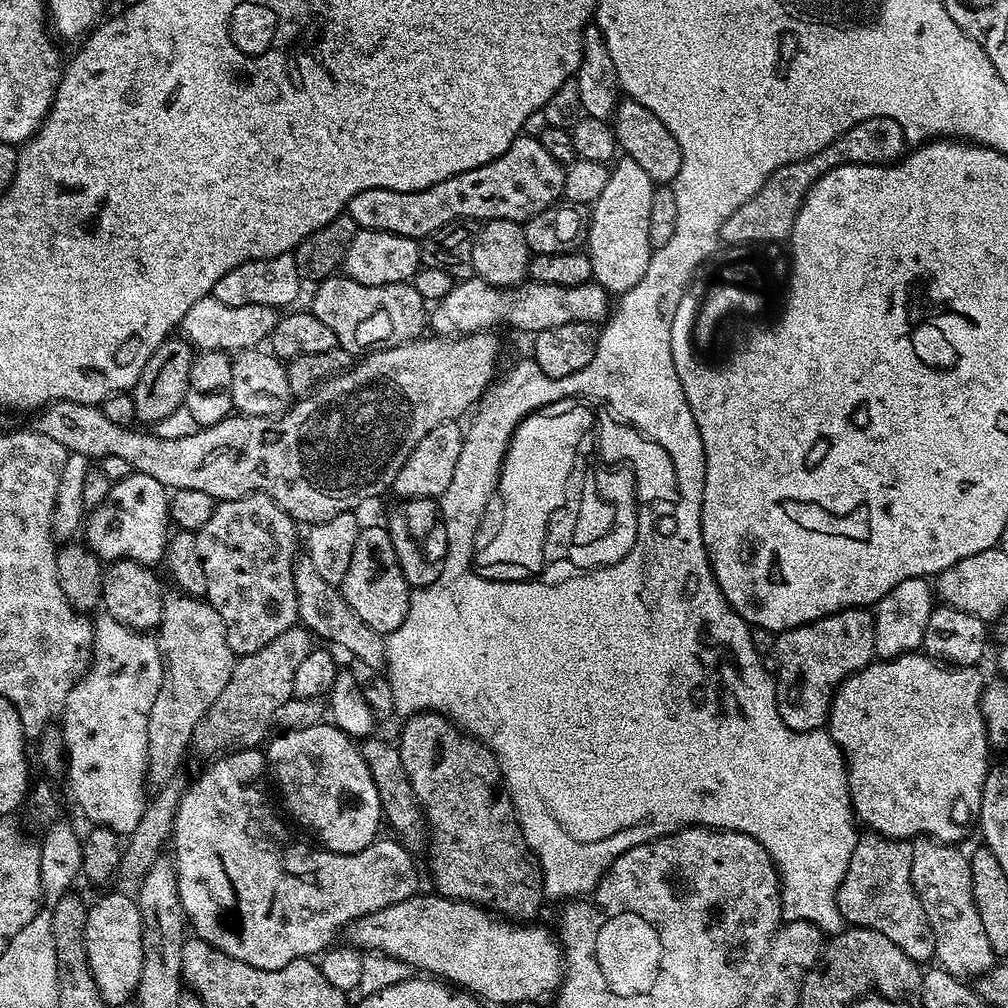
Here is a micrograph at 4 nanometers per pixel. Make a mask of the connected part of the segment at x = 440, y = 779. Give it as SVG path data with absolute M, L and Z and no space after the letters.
M418 712L415 716L409 716L403 721L404 729L400 732L398 747L402 766L406 766L406 778L410 778L410 786L420 803L420 809L424 812L426 825L426 856L432 859L432 880L436 883L435 891L442 896L449 896L452 900L470 900L480 907L489 909L513 922L532 922L537 919L540 907L546 904L544 895L544 871L526 838L520 829L520 823L516 817L516 811L512 805L512 799L504 783L504 776L500 773L500 764L496 756L481 740L475 736L469 736L462 728L457 728L447 716L438 712Z

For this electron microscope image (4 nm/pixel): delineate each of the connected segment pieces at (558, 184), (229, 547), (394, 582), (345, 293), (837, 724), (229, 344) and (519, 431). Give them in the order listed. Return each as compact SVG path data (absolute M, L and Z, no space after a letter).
M521 134L512 143L510 150L506 150L506 154L494 158L494 162L486 162L486 166L478 166L474 170L466 170L462 174L446 178L446 182L438 182L426 190L417 192L399 192L385 188L362 190L362 194L354 194L354 198L350 198L346 215L354 218L357 229L386 230L394 234L417 238L426 237L434 230L455 225L457 222L468 222L464 220L523 222L529 220L534 214L546 210L563 197L565 171L565 165L550 158L550 154L546 154L546 146L542 146L539 138Z
M254 492L237 500L221 500L215 505L210 520L195 533L202 570L206 576L206 599L218 610L222 626L226 626L226 642L239 658L262 650L266 642L274 642L278 634L297 627L298 594L294 594L292 565L296 563L296 531L298 525L282 506L268 496Z
M376 524L361 527L358 542L354 542L354 554L350 554L350 566L346 578L339 584L342 598L370 626L370 630L387 634L398 630L406 618L410 589L408 579L402 574L402 566L395 553L394 542L387 527Z
M337 274L319 281L315 288L310 311L323 324L330 326L337 345L346 349L349 354L364 354L392 348L396 344L405 344L408 340L425 335L430 312L422 294L418 294L418 290L410 282L362 286L362 282L354 282L348 276Z
M909 654L880 658L858 670L853 676L847 676L837 688L832 705L828 711L826 731L832 735L834 742L844 751L844 762L848 765L848 785L852 795L852 810L856 813L857 821L864 824L865 829L881 836L889 836L891 840L907 840L913 838L931 838L942 844L959 845L960 839L968 832L968 827L977 823L982 806L982 786L988 777L990 761L988 752L990 745L987 738L987 728L982 721L980 697L982 696L986 680L980 677L979 667L957 668L934 662L927 654Z
M204 296L182 318L178 325L183 339L200 352L227 352L235 354L256 350L271 337L274 326L280 321L281 313L270 306L226 306L216 296Z
M575 408L575 412L569 416L540 416L534 414L533 416L525 416L523 420L517 424L512 440L508 444L508 452L504 455L504 465L500 471L500 482L498 485L498 504L500 500L500 525L489 534L488 537L481 539L478 544L478 549L475 551L473 557L474 570L479 573L480 576L487 580L496 581L518 581L531 579L534 575L537 575L542 566L546 562L546 556L548 554L548 548L544 545L544 539L548 536L548 523L552 520L552 515L563 506L567 500L572 502L579 501L580 489L584 487L584 481L586 479L586 473L584 473L584 467L588 464L588 455L594 452L594 422L589 417L589 411L584 411L580 408Z

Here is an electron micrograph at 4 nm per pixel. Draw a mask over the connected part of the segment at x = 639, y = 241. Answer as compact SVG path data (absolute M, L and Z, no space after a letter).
M621 157L611 167L602 194L590 210L591 226L588 228L586 252L590 254L590 266L595 283L600 284L610 294L623 294L631 290L642 280L654 251L649 241L650 207L653 205L653 190L656 185L638 162Z

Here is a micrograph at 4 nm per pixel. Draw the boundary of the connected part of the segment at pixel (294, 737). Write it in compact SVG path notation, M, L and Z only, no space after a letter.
M325 722L318 726L306 726L302 730L284 730L279 733L281 736L273 735L267 741L266 760L270 765L270 776L276 779L276 784L280 787L280 792L284 795L284 804L288 807L288 812L305 828L308 832L313 832L317 836L319 847L328 849L329 852L337 852L338 854L354 854L358 850L362 850L366 846L370 846L372 841L377 839L376 832L382 828L382 813L380 811L380 799L378 798L378 786L374 786L374 778L370 774L370 770L366 766L366 762L362 758L359 747L354 743L352 737L348 736L337 725L331 722Z

